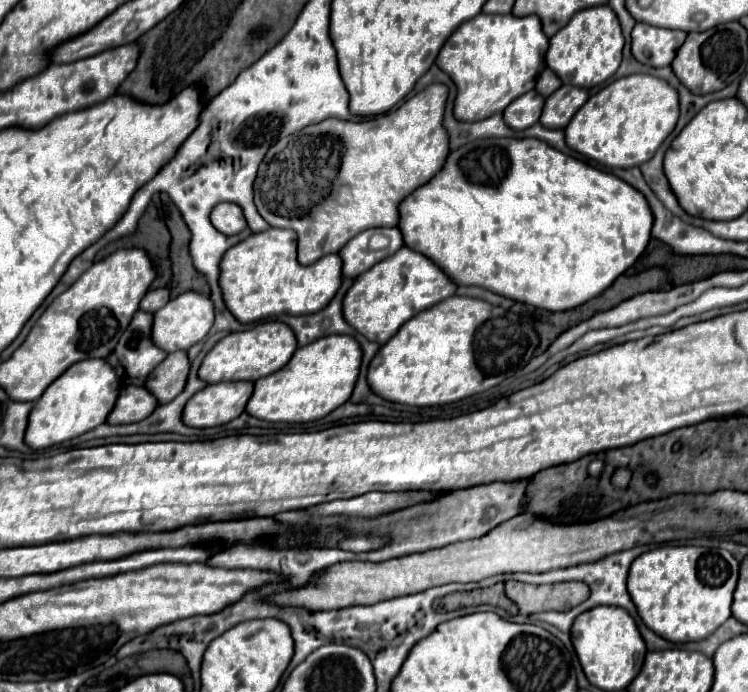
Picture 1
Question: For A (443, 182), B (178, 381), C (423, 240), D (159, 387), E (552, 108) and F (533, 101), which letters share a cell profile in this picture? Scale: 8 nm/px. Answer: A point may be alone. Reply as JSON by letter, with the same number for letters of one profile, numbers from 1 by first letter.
{"A":1,"B":2,"C":1,"D":2,"E":3,"F":4}

